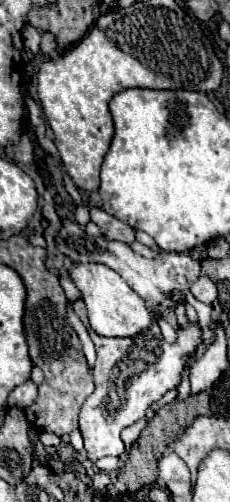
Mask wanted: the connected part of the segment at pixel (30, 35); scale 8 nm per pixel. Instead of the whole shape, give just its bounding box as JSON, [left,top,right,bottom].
[22,24,40,56]

